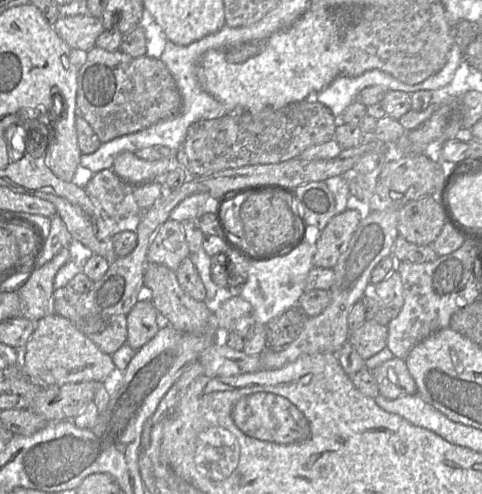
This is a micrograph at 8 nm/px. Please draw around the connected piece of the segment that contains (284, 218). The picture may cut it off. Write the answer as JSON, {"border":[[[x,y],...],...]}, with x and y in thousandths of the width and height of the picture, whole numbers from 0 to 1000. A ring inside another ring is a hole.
{"border":[[[533,387],[517,395],[494,393],[469,407],[461,439],[471,464],[496,478],[506,506],[523,512],[558,510],[589,492],[608,488],[622,472],[622,449],[602,427],[600,397],[581,387]]]}

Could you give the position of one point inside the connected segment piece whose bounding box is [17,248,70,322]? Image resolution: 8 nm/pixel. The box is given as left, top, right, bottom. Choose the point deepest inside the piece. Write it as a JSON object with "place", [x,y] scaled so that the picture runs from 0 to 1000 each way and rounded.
{"place":[75,593]}

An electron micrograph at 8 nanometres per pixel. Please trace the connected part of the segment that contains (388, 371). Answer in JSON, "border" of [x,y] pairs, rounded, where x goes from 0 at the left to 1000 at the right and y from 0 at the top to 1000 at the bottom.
{"border":[[[817,723],[770,753],[784,777],[788,800],[803,808],[865,798],[865,781],[840,727]]]}

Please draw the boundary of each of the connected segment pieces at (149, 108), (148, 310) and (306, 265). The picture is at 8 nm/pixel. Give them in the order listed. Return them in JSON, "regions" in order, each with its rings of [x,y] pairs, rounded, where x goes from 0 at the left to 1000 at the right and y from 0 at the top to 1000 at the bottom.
{"regions":[[[[195,93],[180,105],[180,119],[160,154],[162,231],[185,249],[212,289],[299,263],[317,251],[369,231],[378,198],[365,166],[342,130],[305,111],[276,115],[249,101],[222,103]]],[[[307,601],[293,603],[261,642],[261,696],[280,711],[309,692],[340,660],[336,642]]],[[[651,478],[635,490],[593,512],[577,514],[544,526],[527,526],[521,530],[515,559],[508,573],[496,585],[496,601],[517,611],[527,630],[527,644],[531,658],[550,658],[568,642],[577,640],[585,632],[618,619],[620,603],[635,589],[635,565],[641,549],[649,538],[649,518],[656,510],[656,496]]]]}

